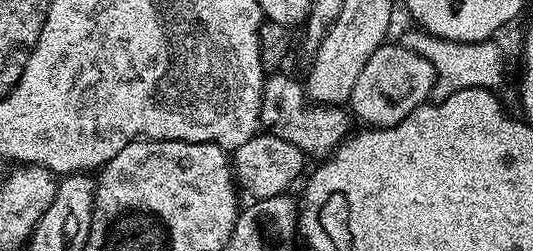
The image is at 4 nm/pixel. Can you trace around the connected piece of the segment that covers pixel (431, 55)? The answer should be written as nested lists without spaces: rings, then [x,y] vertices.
[[[417,28],[401,36],[401,43],[407,49],[421,54],[435,72],[435,86],[432,95],[436,99],[443,99],[457,90],[471,88],[498,89],[505,74],[505,58],[500,46],[494,39],[482,40],[477,43],[459,43],[441,39],[439,36],[429,35]]]

